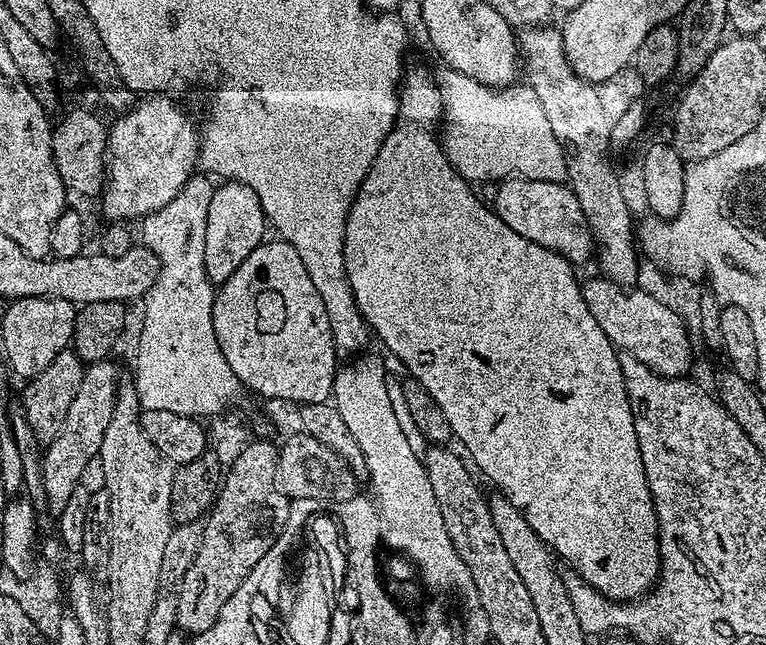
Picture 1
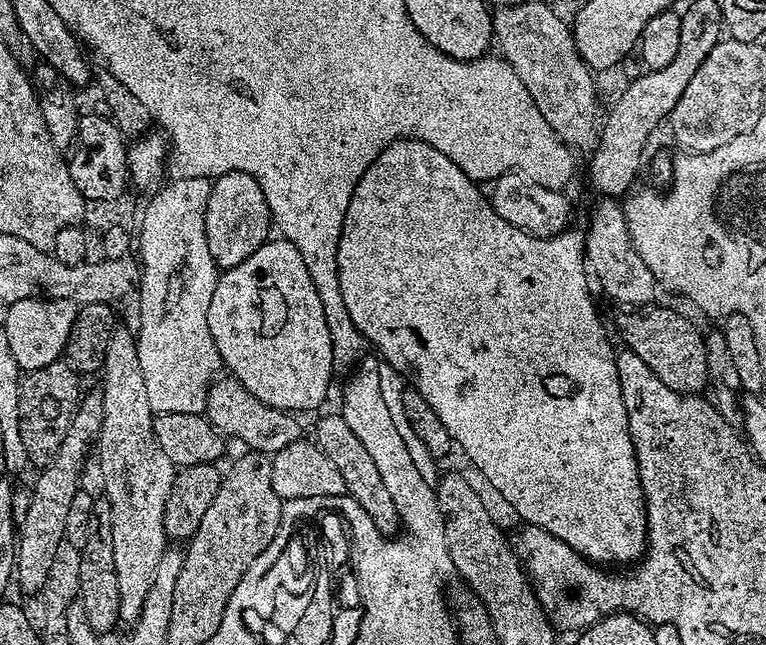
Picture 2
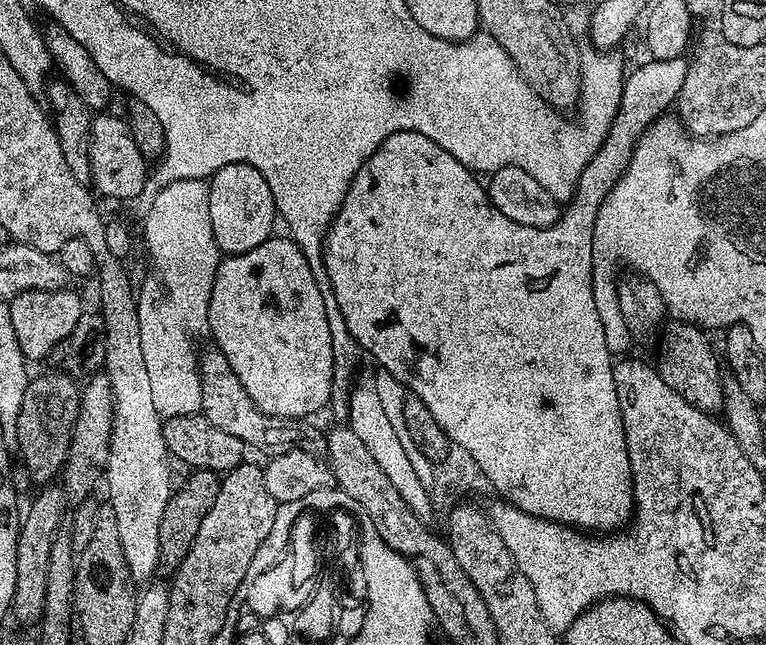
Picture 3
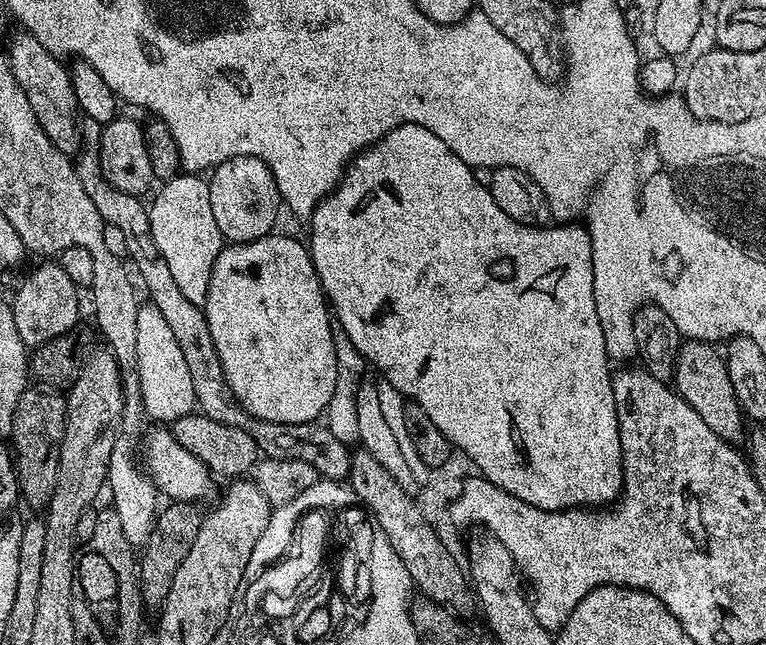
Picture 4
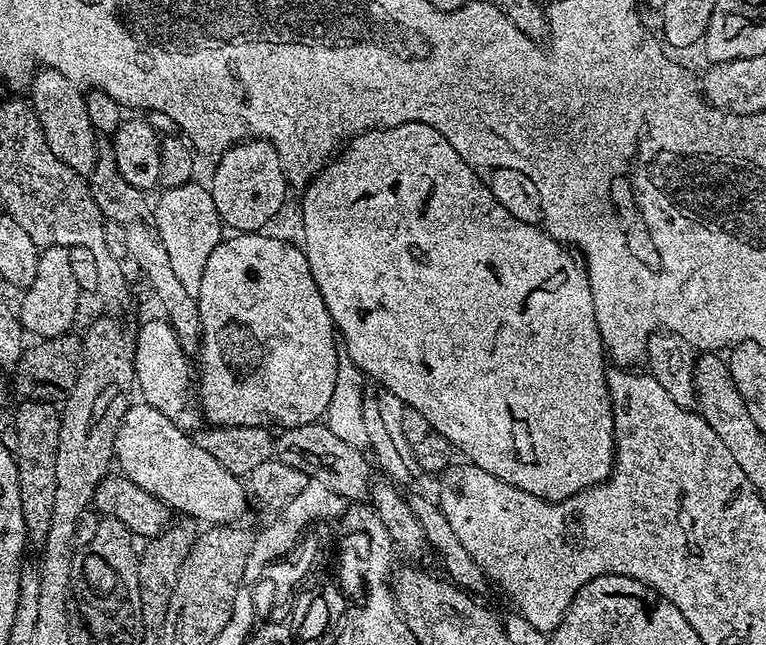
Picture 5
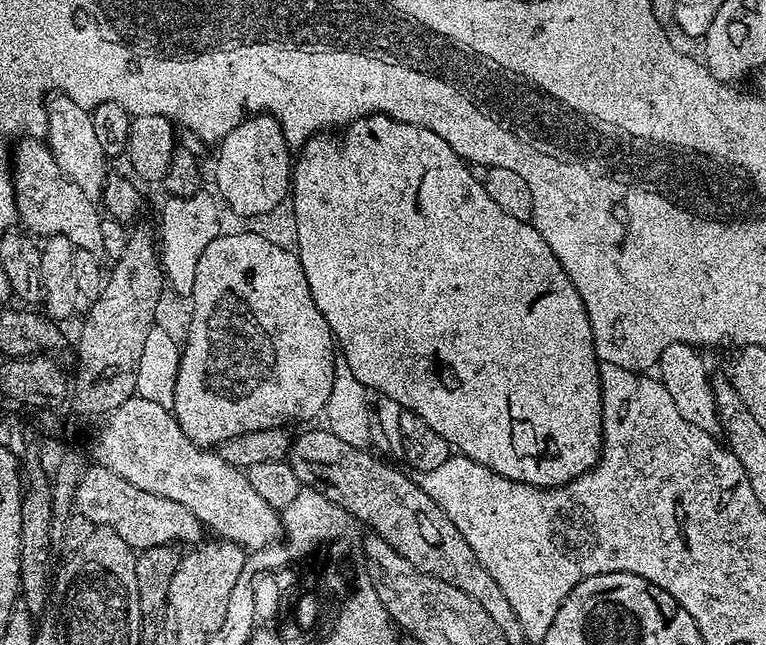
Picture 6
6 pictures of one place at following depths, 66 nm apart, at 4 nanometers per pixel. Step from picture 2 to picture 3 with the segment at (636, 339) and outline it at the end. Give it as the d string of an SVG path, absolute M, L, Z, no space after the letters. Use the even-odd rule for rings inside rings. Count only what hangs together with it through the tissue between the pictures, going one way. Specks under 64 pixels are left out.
M687 322L675 323L669 323L663 329L665 332L660 340L660 361L655 361L654 367L659 372L662 382L666 382L666 386L682 394L686 402L690 402L703 412L719 413L724 407L721 357L717 349L716 352L712 349L712 344L708 341L709 333L705 329Z

